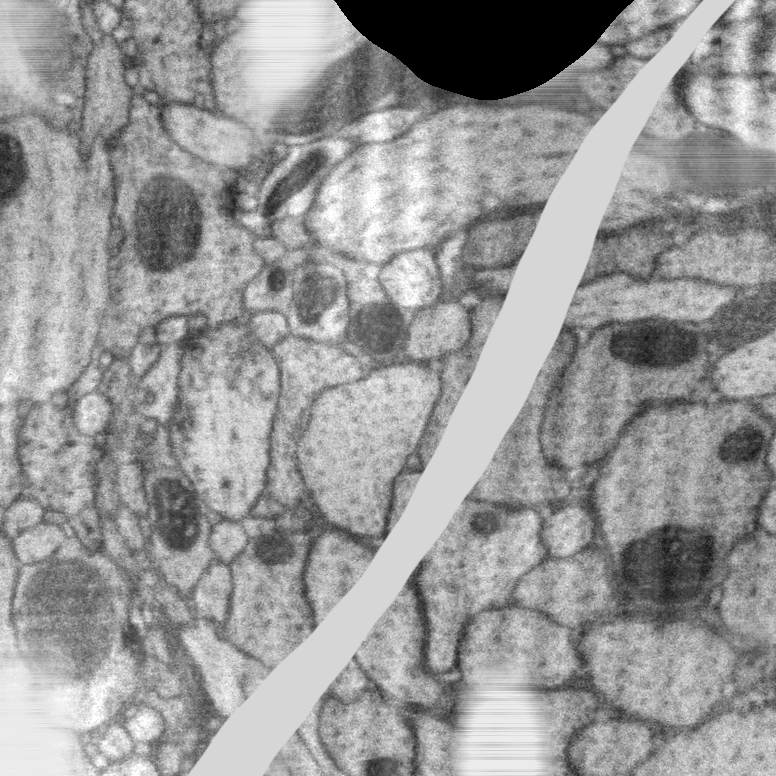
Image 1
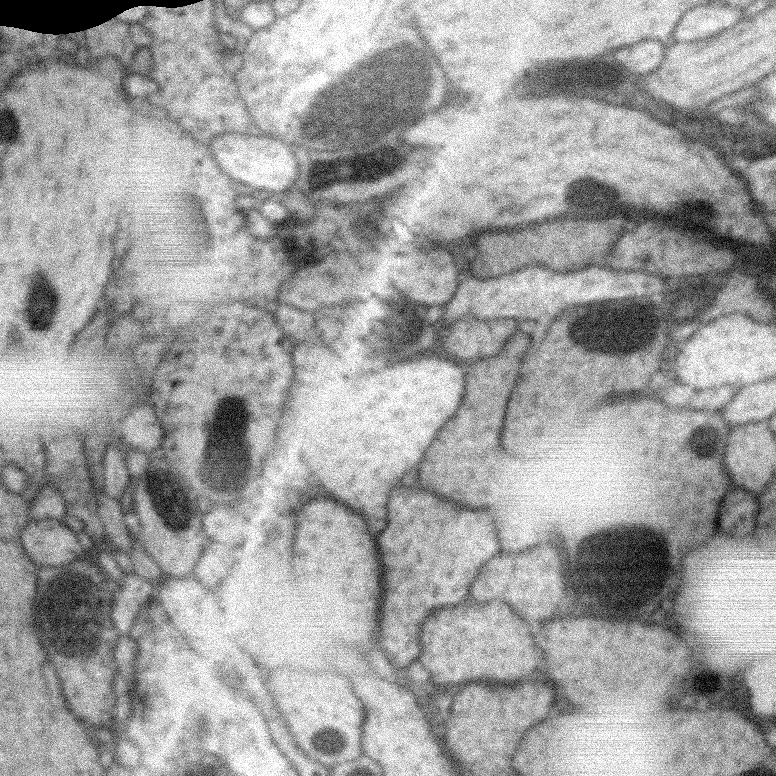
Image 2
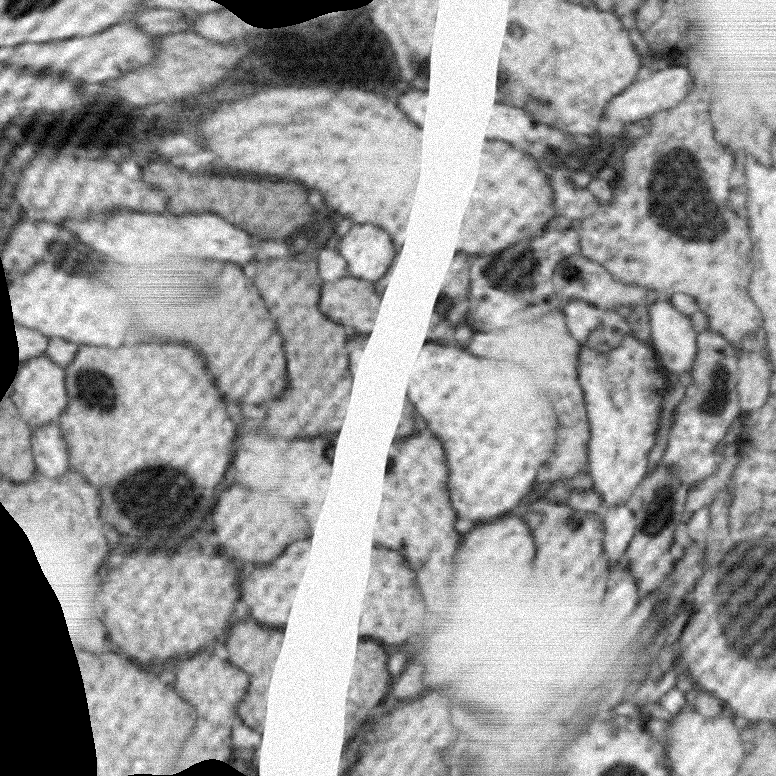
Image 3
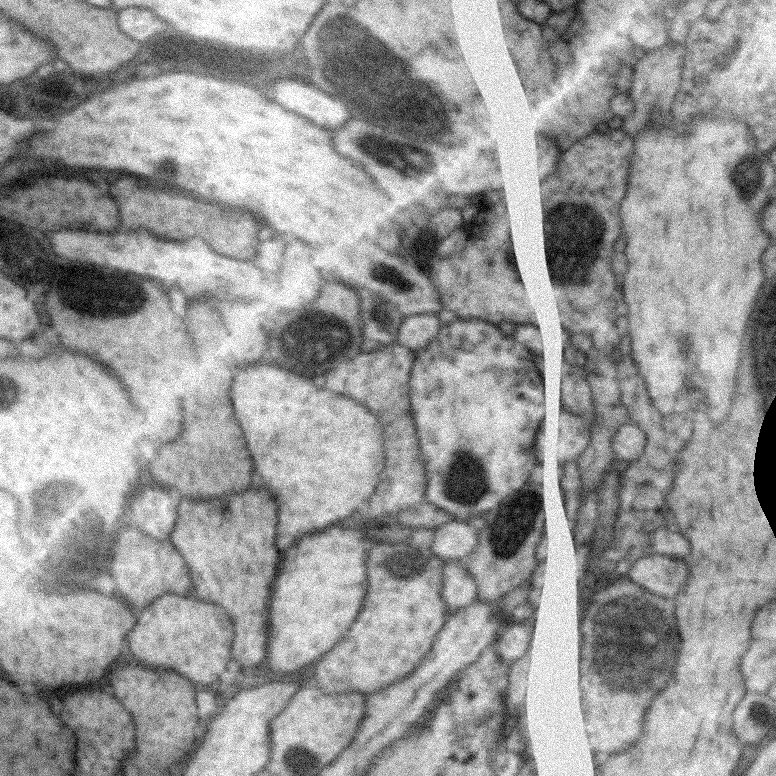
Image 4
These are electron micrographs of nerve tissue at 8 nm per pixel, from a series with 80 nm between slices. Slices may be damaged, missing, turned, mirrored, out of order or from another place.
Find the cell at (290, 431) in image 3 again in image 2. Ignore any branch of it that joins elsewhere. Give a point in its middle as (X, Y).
(466, 463)

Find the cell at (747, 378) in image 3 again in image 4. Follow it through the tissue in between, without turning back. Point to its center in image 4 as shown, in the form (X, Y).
(628, 441)

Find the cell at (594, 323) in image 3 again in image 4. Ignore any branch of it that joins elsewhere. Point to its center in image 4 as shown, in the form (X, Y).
(416, 332)

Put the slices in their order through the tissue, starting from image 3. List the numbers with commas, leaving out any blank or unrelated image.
3, 1, 4, 2

